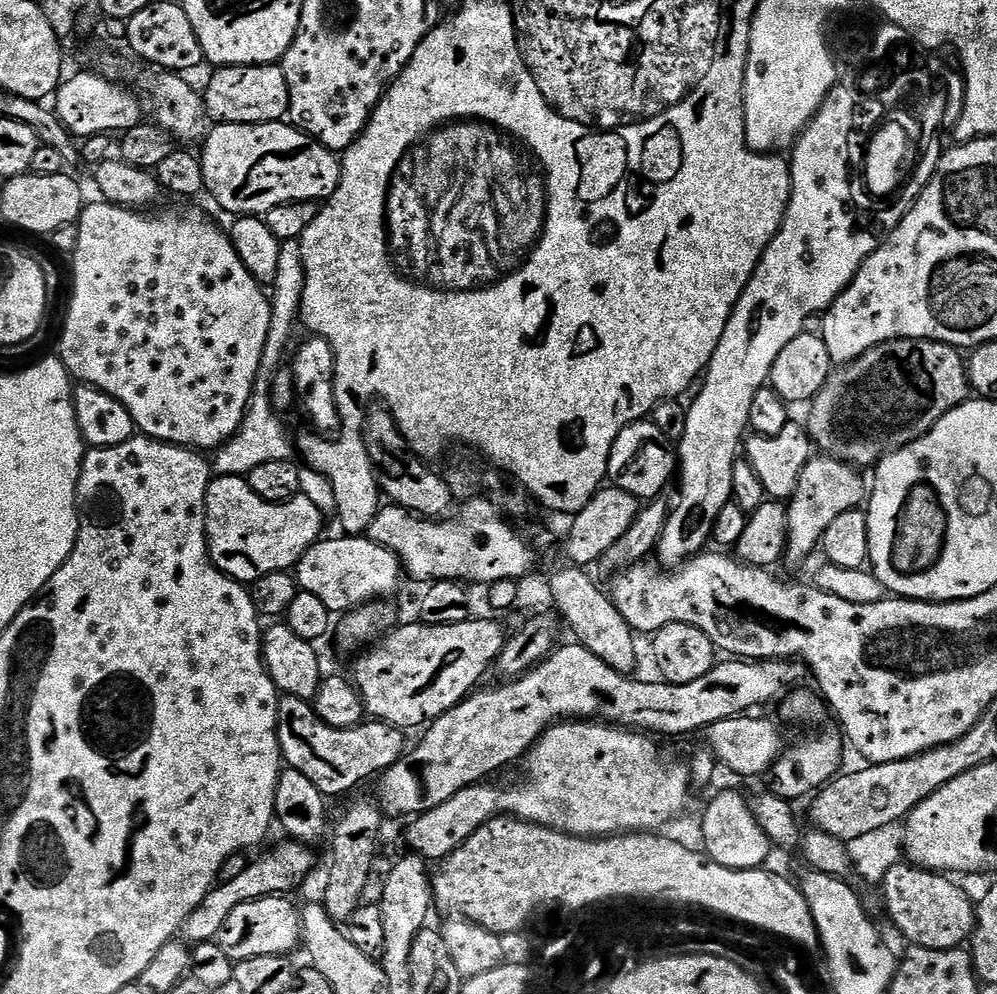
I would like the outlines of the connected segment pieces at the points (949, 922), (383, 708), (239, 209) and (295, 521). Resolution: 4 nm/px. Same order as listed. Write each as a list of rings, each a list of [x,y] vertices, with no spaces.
[[[901,862],[886,874],[882,883],[882,904],[892,915],[896,928],[909,941],[909,945],[918,948],[933,948],[934,950],[950,950],[969,943],[970,937],[976,927],[976,908],[971,900],[958,885],[952,880],[947,880],[947,875],[936,870],[925,870],[913,866],[908,862]]]
[[[467,618],[457,624],[403,624],[387,633],[369,651],[373,652],[365,660],[357,662],[354,687],[364,701],[369,717],[403,730],[423,729],[447,714],[479,685],[476,683],[487,674],[488,667],[497,663],[505,645],[506,633],[492,620],[474,618]]]
[[[277,122],[274,124],[216,124],[215,127],[205,135],[202,141],[204,152],[199,153],[200,165],[202,166],[202,174],[204,175],[204,187],[207,195],[212,195],[226,211],[232,212],[236,216],[259,216],[263,217],[265,212],[274,210],[283,204],[293,202],[313,201],[323,202],[329,196],[334,194],[334,190],[340,181],[340,160],[337,153],[332,152],[326,146],[319,144],[313,136],[307,136],[305,132],[301,132],[298,128],[293,128],[291,123]]]
[[[216,476],[208,486],[204,525],[208,531],[208,554],[212,563],[226,576],[241,582],[251,582],[262,578],[262,574],[287,572],[295,569],[300,559],[307,554],[312,545],[321,539],[320,531],[324,528],[325,513],[310,502],[303,494],[294,497],[285,504],[266,502],[254,494],[247,479],[243,476]]]

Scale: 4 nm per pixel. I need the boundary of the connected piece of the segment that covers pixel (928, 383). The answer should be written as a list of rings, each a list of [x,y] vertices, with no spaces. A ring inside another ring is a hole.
[[[891,340],[874,346],[858,359],[833,371],[820,393],[810,401],[806,427],[813,445],[823,455],[860,470],[871,469],[885,456],[925,436],[945,414],[964,403],[969,396],[968,366],[961,349],[934,340]]]

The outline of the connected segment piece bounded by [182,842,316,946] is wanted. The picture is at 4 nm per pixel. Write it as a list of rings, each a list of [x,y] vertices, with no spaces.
[[[285,842],[277,844],[265,856],[255,857],[238,878],[226,882],[217,883],[212,891],[206,894],[204,901],[190,914],[190,918],[184,923],[182,936],[189,940],[189,945],[207,944],[215,941],[222,930],[222,922],[242,902],[254,902],[267,896],[284,896],[292,894],[296,887],[307,878],[316,864],[316,856],[307,844]]]

